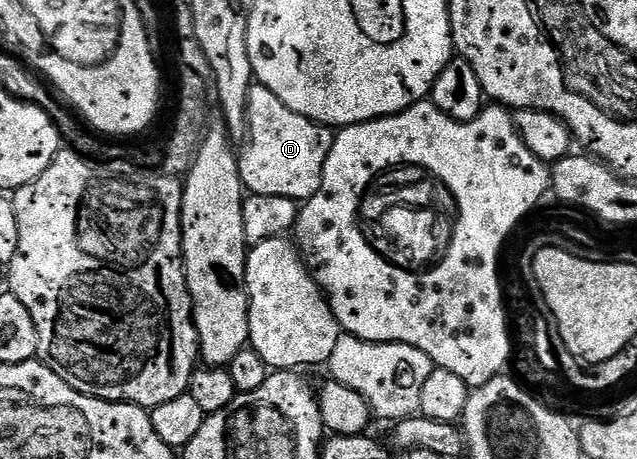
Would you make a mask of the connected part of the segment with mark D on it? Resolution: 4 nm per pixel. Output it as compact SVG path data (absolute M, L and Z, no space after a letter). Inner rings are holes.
M258 81L252 82L247 106L247 148L238 156L244 188L253 195L289 197L296 201L313 198L317 189L321 189L325 161L335 136L332 128L301 117L301 113L293 113L273 89L262 87Z

